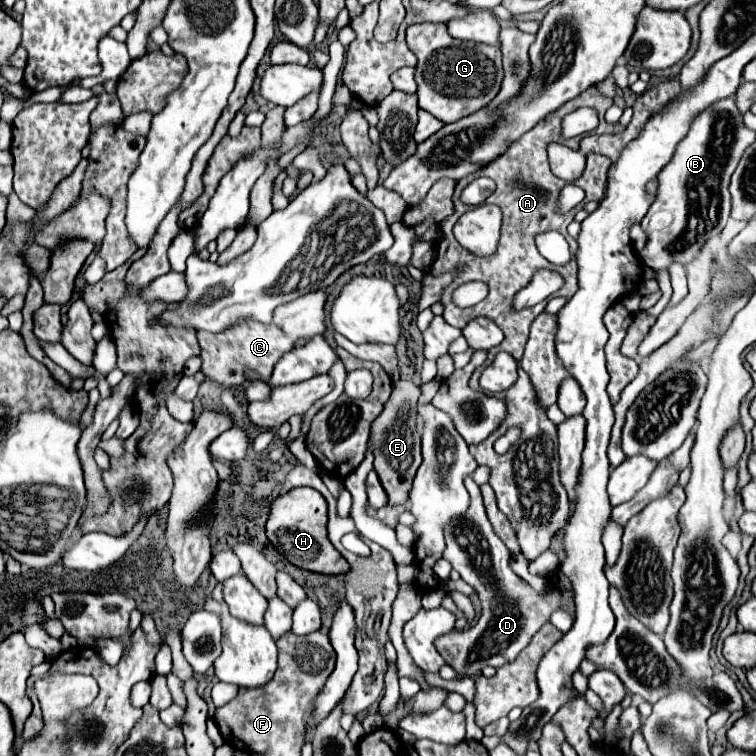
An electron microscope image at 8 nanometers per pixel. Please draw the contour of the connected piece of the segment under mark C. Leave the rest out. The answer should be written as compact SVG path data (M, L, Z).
M311 291L303 297L297 297L297 301L279 305L275 309L271 323L259 323L259 321L241 321L241 325L233 325L233 329L225 329L225 333L209 333L209 331L197 331L199 345L201 345L201 371L217 381L221 387L237 387L245 383L243 369L255 369L261 373L263 379L269 379L275 363L293 349L295 341L301 337L315 337L327 331L325 323L325 303L327 293L325 291Z

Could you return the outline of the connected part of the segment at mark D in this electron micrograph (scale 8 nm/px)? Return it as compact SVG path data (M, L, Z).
M469 477L465 479L467 491L471 493L471 507L463 517L457 517L445 529L445 553L443 557L453 565L461 579L477 589L483 605L483 615L475 627L445 633L435 641L441 657L449 667L455 669L457 679L475 677L485 665L503 667L513 663L517 655L529 645L533 635L549 621L549 615L561 605L559 589L553 589L547 597L541 597L531 589L521 577L517 577L509 567L509 551L503 541L493 533L491 523L485 515L483 497L479 485Z

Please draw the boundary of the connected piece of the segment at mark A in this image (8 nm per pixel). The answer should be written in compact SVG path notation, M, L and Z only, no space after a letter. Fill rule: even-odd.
M589 87L587 91L583 91L581 95L577 95L573 101L567 101L565 105L561 105L561 109L549 113L549 117L545 117L545 121L539 121L529 133L525 133L525 137L519 137L515 141L515 145L505 151L501 157L497 157L495 161L491 161L487 167L483 167L481 171L477 171L473 177L489 177L497 183L495 193L487 199L487 203L497 205L503 211L503 229L501 229L501 241L497 245L497 253L491 257L475 257L469 251L465 251L457 239L453 237L453 229L451 229L451 217L447 217L441 223L441 237L435 241L437 247L437 259L431 267L431 273L445 273L445 267L449 267L447 271L455 271L455 279L451 283L451 287L447 287L447 291L443 293L443 303L445 303L445 321L453 327L461 329L461 317L491 317L495 319L501 329L505 331L505 341L501 343L499 351L507 351L511 353L511 357L515 361L521 361L523 357L523 349L529 337L529 325L533 323L533 319L545 309L545 301L533 307L525 307L515 311L513 309L513 297L531 283L535 271L551 267L547 263L547 259L543 255L539 255L537 247L535 247L535 235L537 233L545 233L545 231L559 231L561 235L565 235L565 239L569 241L569 247L575 251L577 249L577 241L567 233L567 225L573 221L575 211L571 215L557 215L555 207L557 207L557 197L559 191L563 189L565 181L561 181L559 177L555 177L549 169L549 161L547 161L547 145L549 143L563 143L571 149L579 149L579 137L577 139L563 139L561 137L561 121L567 113L579 109L579 107L593 107L599 113L599 127L593 133L621 133L623 129L617 125L611 125L605 121L605 111L613 105L613 99L603 97L601 93L597 93L595 87ZM469 281L483 281L489 287L489 295L477 303L475 307L467 307L461 309L457 305L451 303L451 291L455 291L459 285L469 283Z

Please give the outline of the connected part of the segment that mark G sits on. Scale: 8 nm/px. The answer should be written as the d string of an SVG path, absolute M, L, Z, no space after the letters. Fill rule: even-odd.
M419 23L407 29L407 47L419 59L417 63L417 95L419 107L429 111L443 123L455 123L479 109L483 109L497 93L503 81L501 49L453 39L445 23Z

